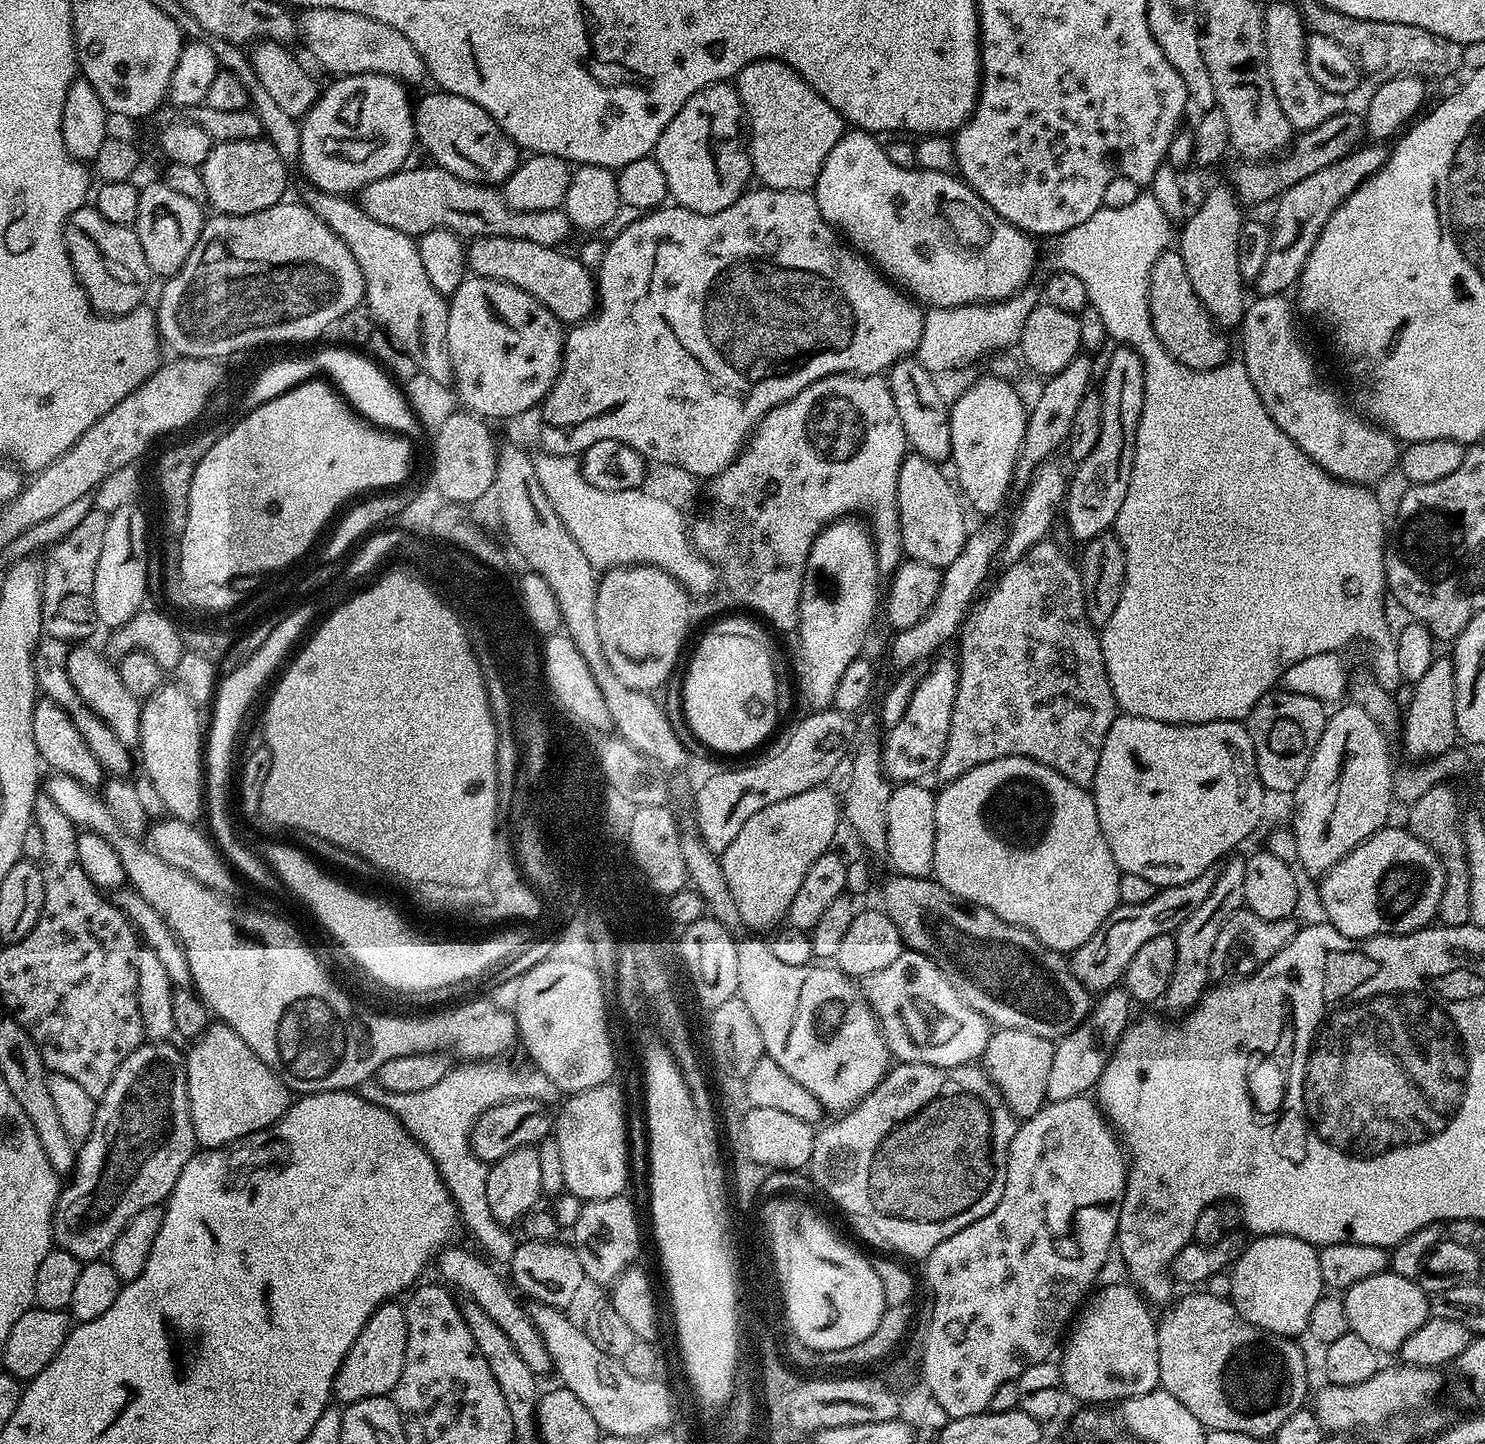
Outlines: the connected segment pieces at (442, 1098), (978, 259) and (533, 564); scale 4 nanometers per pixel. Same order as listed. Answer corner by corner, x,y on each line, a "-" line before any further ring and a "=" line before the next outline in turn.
466,1062
460,1066
462,1068
453,1067
435,1086
411,1094
394,1094
394,1090
386,1090
386,1086
382,1086
375,1078
364,1080
358,1091
362,1098
366,1098
366,1102
374,1102
390,1110
390,1114
394,1114
394,1118
398,1118
405,1130
424,1147
426,1154
430,1154
448,1193
456,1203
459,1223
468,1227
469,1234
480,1243
479,1251
485,1257
491,1258
497,1265
507,1265
518,1240
508,1233
511,1231
500,1224
490,1211
490,1201
486,1198
489,1165
478,1158
470,1146
472,1127
482,1114
486,1114
486,1110
502,1102
519,1100
525,1096
552,1106
557,1103
558,1093
554,1082
550,1082
550,1078
546,1078
546,1074
542,1074
535,1066
515,1072
512,1068
499,1068
498,1065
496,1062
=
919,166
913,171
916,173
916,220
860,220
860,216
872,216
872,212
868,212
868,204
852,204
856,216
852,216
852,220
836,220
832,227
855,251
871,260
889,281
907,290
928,308
995,304
1021,291
1031,281
1028,279
1036,268
1037,241
1003,220
971,186
955,175
=
508,444
499,449
496,454
496,482
494,485
494,497
496,496
496,508
500,511
500,520
504,523
504,532
508,535
508,540
512,543
512,548
525,560
527,567
542,576
549,583
550,590
553,591
554,598
560,607
562,628
567,636
578,646
582,658
586,658
586,666
590,666
590,674
594,674
594,682
598,682
598,690
602,690
602,698
606,698
608,713
612,719
615,733
634,750
640,751
647,758
653,760
657,768
669,770
668,768
684,768
688,764
688,752
684,749
684,744
680,741
680,736
676,733
676,728
672,725
670,717
664,713
664,708
655,700
655,695
647,692
639,692
614,674
606,654
602,650
602,638
598,635
598,610
596,609
596,585
598,583
597,569
593,568
590,558
582,554
578,542
570,538
570,530
562,526
562,518
558,518
558,513
554,511
554,506
550,506
550,498
546,498
546,493
538,483
538,470
536,461
530,455
527,456
516,444

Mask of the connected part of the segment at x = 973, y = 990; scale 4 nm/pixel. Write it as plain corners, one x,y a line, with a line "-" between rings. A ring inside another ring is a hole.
892,874
884,884
882,908
894,926
898,926
905,945
911,951
926,954
926,958
934,961
948,976
949,982
958,990
962,999
978,1014
986,1017
989,1025
1010,1030
1030,1030
1030,1034
1038,1034
1055,1042
1061,1036
1070,1034
1070,1030
1078,1027
1092,1011
1093,997
1082,986
1082,982
1078,982
1071,963
1061,953
1046,947
1024,928
998,918
998,914
990,910
965,907
957,897
951,896
941,884
937,884
935,879

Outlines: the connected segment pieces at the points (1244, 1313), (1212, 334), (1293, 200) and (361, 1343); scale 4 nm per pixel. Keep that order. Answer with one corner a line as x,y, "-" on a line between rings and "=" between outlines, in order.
1261,1236
1253,1241
1253,1244
1251,1241
1241,1251
1240,1259
1230,1272
1232,1305
1238,1310
1242,1319
1258,1326
1264,1332
1293,1338
1300,1338
1300,1335
1303,1337
1308,1331
1310,1310
1314,1310
1314,1302
1318,1302
1318,1298
1326,1292
1322,1282
1322,1270
1318,1266
1319,1251
1313,1245
1293,1236
=
1179,251
1163,252
1150,270
1150,318
1158,342
1182,366
1194,370
1210,370
1225,363
1228,356
1228,340
1212,315
1204,309
1194,286
1190,286
1190,274
1182,262
=
1365,143
1338,162
1330,162
1330,166
1302,178
1302,182
1294,182
1294,186
1280,193
1275,201
1276,220
1284,224
1284,241
1281,244
1279,241
1278,246
1273,246
1266,256
1266,263
1254,282
1256,296
1282,296
1289,291
1287,288
1297,287
1306,258
1310,250
1314,250
1314,242
1318,242
1318,234
1322,234
1330,214
1334,214
1334,210
1338,210
1340,203
1350,198
1354,190
1358,190
1363,180
1373,176
1387,162
1389,151
1387,143
=
389,1302
381,1304
350,1346
346,1358
336,1375
335,1399
341,1405
347,1406
358,1402
362,1398
388,1396
395,1388
398,1378
402,1374
402,1366
406,1358
406,1334
408,1323
404,1317
404,1309
399,1303

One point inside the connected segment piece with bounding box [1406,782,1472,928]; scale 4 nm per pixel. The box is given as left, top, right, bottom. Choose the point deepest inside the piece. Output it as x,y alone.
1434,818

